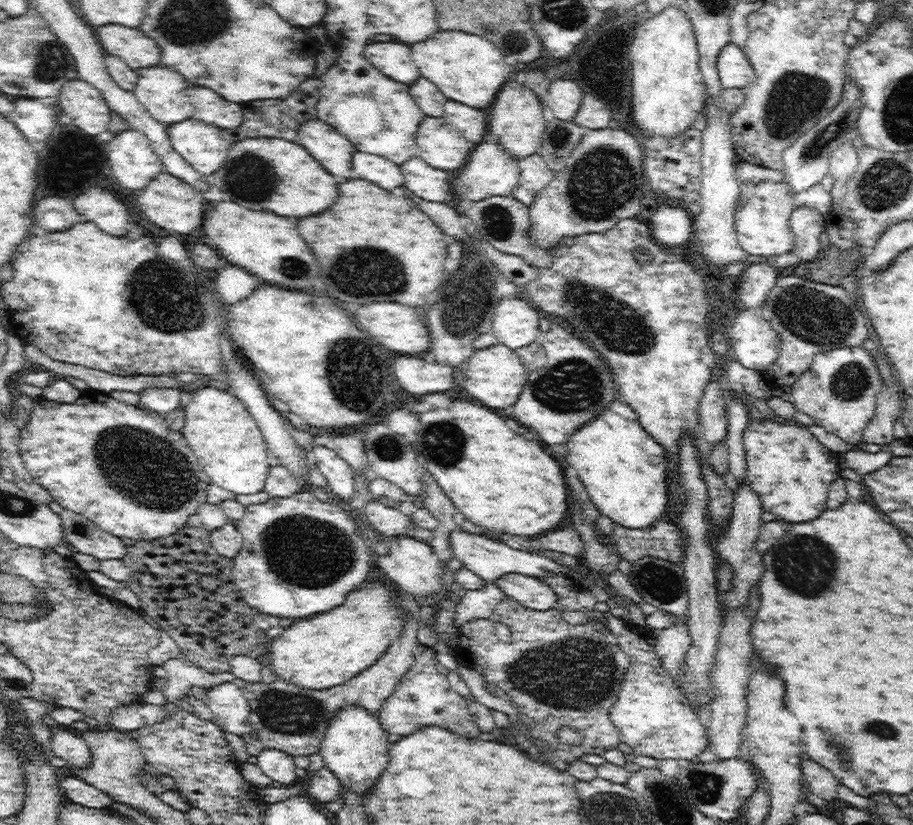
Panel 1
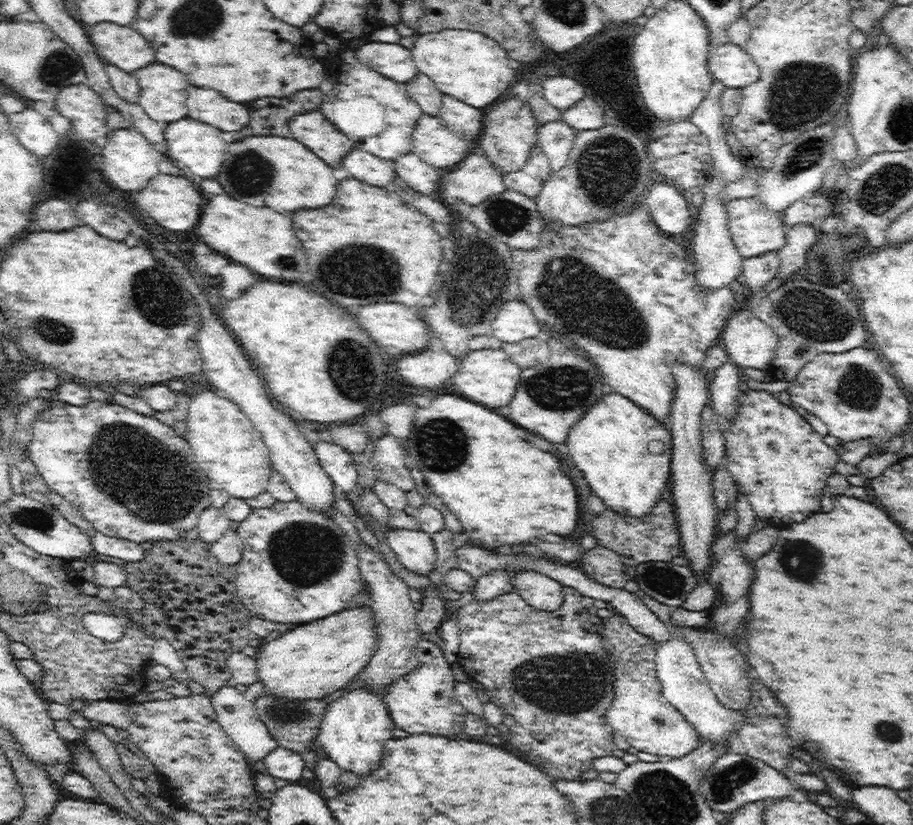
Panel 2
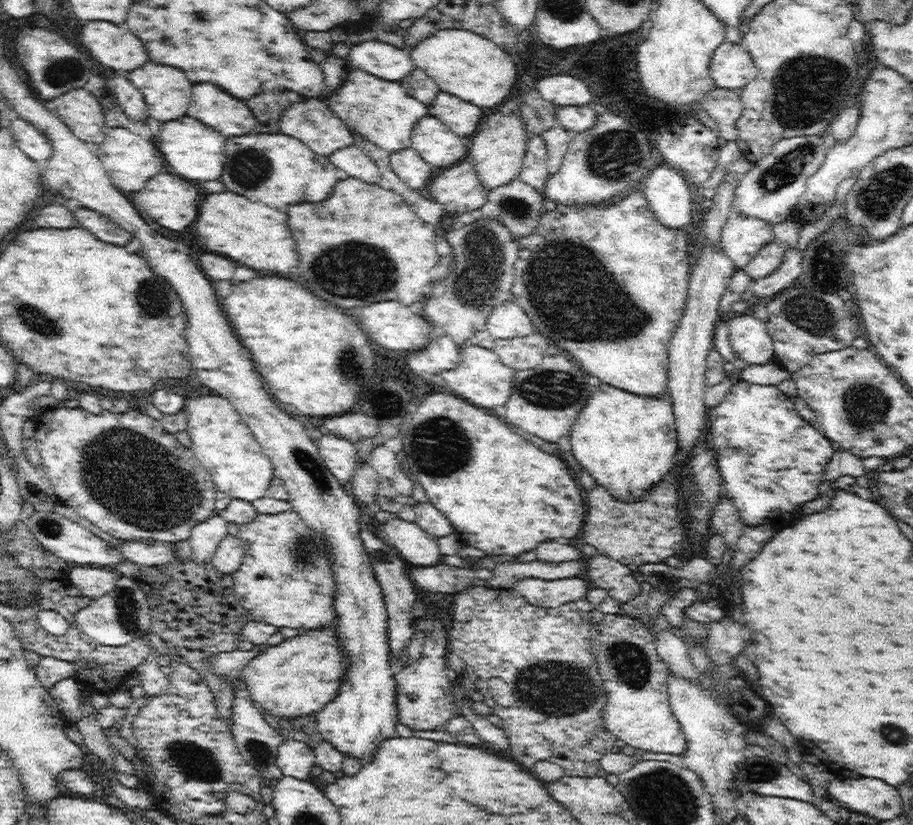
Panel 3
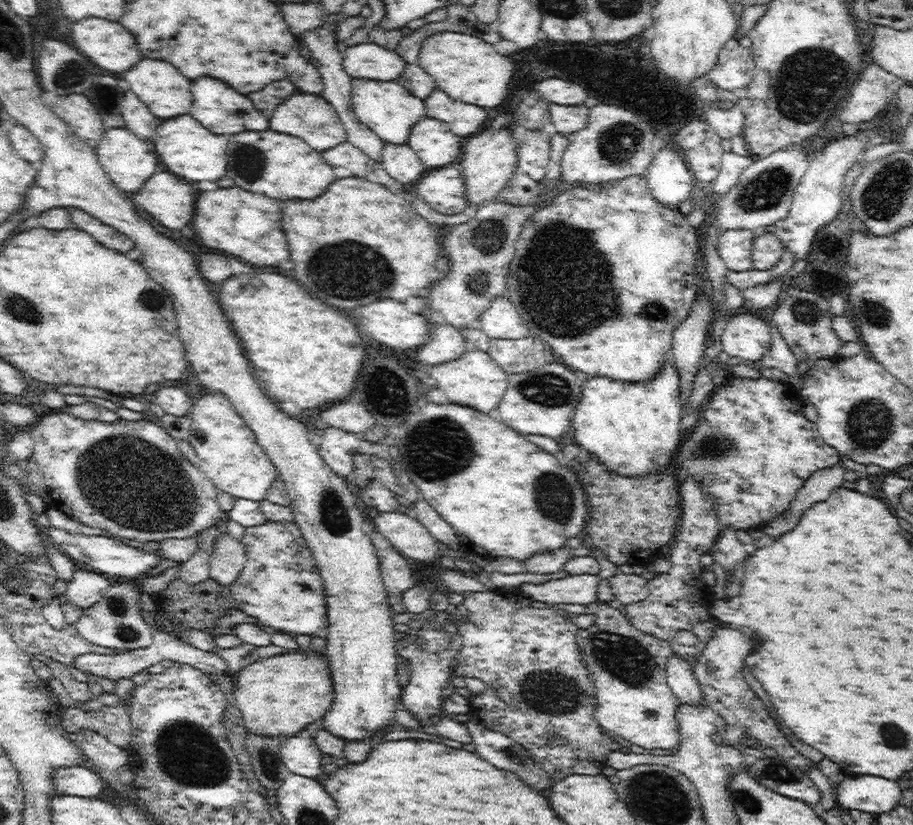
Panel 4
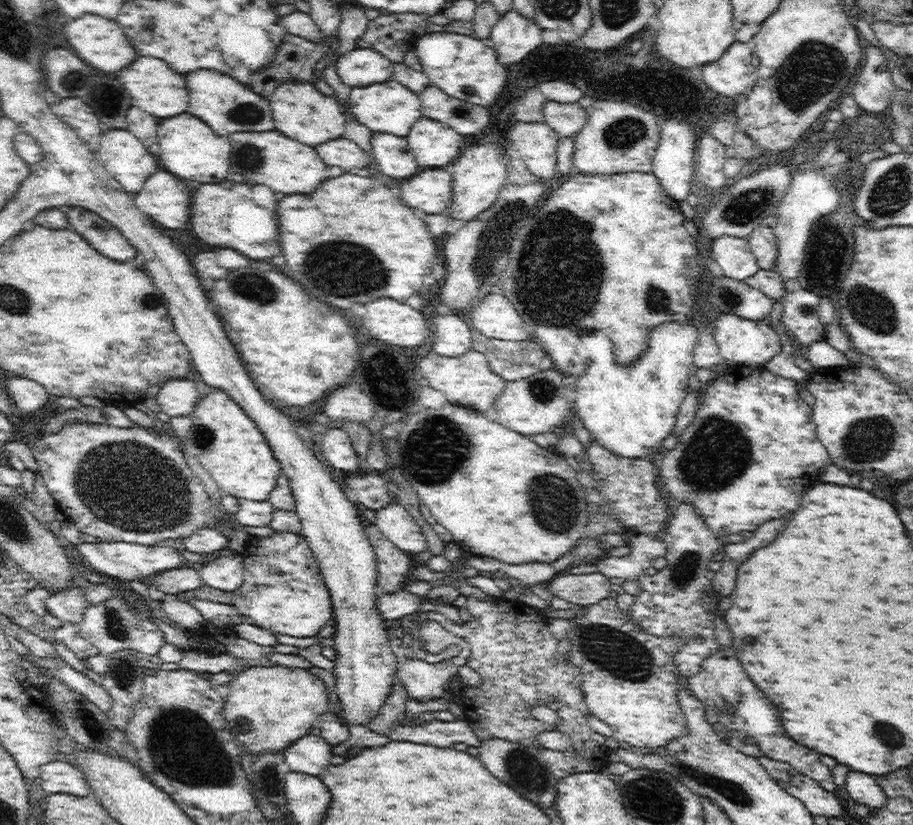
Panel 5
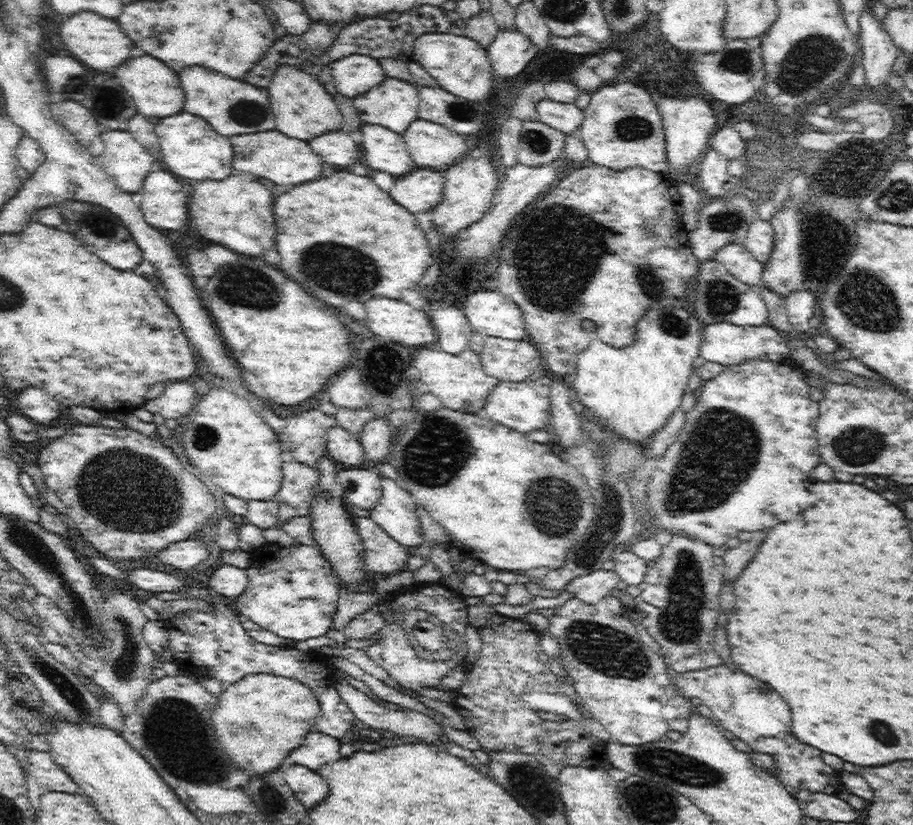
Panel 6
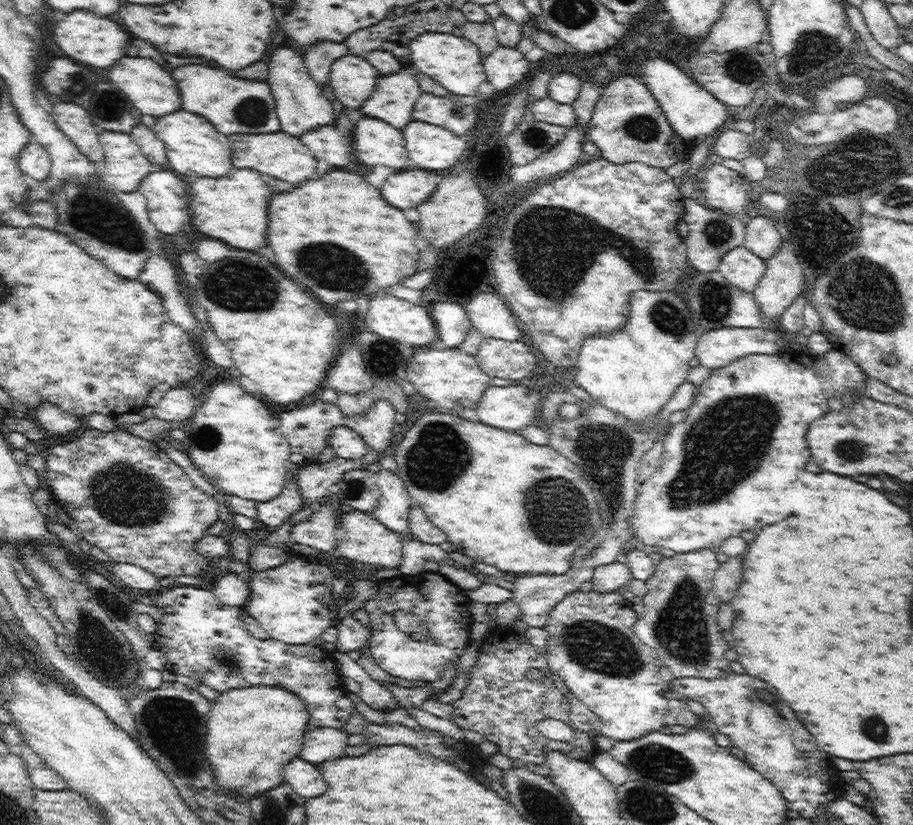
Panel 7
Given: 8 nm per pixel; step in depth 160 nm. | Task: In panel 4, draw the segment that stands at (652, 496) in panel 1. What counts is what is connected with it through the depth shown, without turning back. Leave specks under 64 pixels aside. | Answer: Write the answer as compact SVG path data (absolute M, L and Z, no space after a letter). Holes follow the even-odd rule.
M669 357L663 362L659 373L644 382L615 381L600 375L583 382L578 406L571 417L571 426L574 427L576 444L584 447L590 456L598 458L602 466L606 467L609 472L618 476L636 478L636 476L648 476L652 472L658 472L660 467L670 465L676 460L681 448L681 412L680 375Z

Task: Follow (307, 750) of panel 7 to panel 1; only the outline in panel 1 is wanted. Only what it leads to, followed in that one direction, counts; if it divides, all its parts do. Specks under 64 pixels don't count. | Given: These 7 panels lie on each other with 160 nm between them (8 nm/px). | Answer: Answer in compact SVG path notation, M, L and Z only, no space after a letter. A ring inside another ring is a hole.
M263 750L253 761L262 769L262 772L273 781L280 782L283 786L289 786L296 780L293 756L278 750Z

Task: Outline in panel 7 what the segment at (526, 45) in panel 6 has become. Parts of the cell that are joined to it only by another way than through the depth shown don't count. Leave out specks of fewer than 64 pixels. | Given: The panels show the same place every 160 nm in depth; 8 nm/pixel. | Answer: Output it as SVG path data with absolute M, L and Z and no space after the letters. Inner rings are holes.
M498 46L483 63L487 81L498 92L512 88L524 78L532 63L517 49Z

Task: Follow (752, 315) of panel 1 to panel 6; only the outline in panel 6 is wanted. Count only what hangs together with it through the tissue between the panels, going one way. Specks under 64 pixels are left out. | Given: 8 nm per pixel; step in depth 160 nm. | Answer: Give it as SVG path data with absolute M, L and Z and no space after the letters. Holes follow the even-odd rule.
M714 322L702 327L702 340L699 346L699 355L710 362L717 362L724 366L740 364L751 358L777 361L790 355L790 347L781 332L768 325L738 326L731 322Z

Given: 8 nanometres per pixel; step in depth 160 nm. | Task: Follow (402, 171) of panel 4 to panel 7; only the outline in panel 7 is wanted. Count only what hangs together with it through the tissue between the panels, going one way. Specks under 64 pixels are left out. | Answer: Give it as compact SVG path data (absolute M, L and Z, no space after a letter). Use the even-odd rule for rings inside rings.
M360 115L358 124L351 130L354 130L354 134L350 134L354 136L354 154L360 162L374 167L384 164L396 170L408 162L403 132L388 122Z

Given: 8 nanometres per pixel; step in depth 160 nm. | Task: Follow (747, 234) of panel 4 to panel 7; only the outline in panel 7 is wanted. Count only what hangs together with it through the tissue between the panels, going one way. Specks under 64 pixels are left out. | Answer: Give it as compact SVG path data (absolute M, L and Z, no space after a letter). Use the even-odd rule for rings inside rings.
M744 246L728 250L719 264L719 273L727 282L753 292L760 279L764 276L766 263Z

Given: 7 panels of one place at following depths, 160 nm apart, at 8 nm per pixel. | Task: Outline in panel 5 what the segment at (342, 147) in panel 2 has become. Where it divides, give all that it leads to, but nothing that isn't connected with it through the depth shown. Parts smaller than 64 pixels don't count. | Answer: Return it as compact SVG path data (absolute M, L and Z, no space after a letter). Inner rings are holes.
M312 80L298 83L281 82L269 98L274 117L274 126L282 134L315 147L316 145L343 136L345 131L345 111L335 95L328 96L320 92Z

